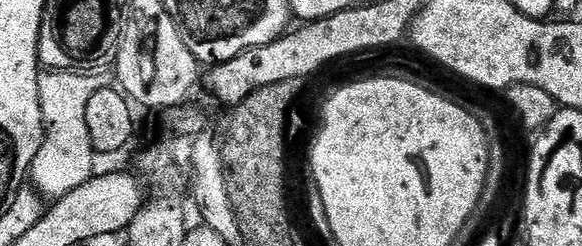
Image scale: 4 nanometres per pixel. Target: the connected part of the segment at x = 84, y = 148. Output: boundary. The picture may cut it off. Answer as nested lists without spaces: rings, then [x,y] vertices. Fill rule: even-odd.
[[[45,70],[37,77],[39,82],[39,106],[43,110],[45,123],[45,141],[39,146],[39,154],[35,154],[35,162],[31,169],[31,184],[38,188],[45,196],[50,196],[50,201],[56,202],[61,197],[71,194],[83,182],[90,180],[95,174],[93,159],[95,153],[91,146],[91,134],[87,134],[87,102],[99,90],[107,86],[107,80],[101,74],[86,74],[84,71],[50,71]]]

